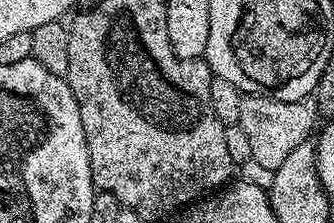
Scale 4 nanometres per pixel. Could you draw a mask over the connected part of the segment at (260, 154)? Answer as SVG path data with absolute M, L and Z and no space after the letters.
M246 94L240 102L238 125L242 127L244 134L248 134L250 160L260 166L275 169L280 166L280 162L284 162L284 158L288 158L288 154L292 154L292 150L296 150L296 146L300 146L300 142L311 139L315 131L314 120L318 119L317 99L280 102L276 98Z

